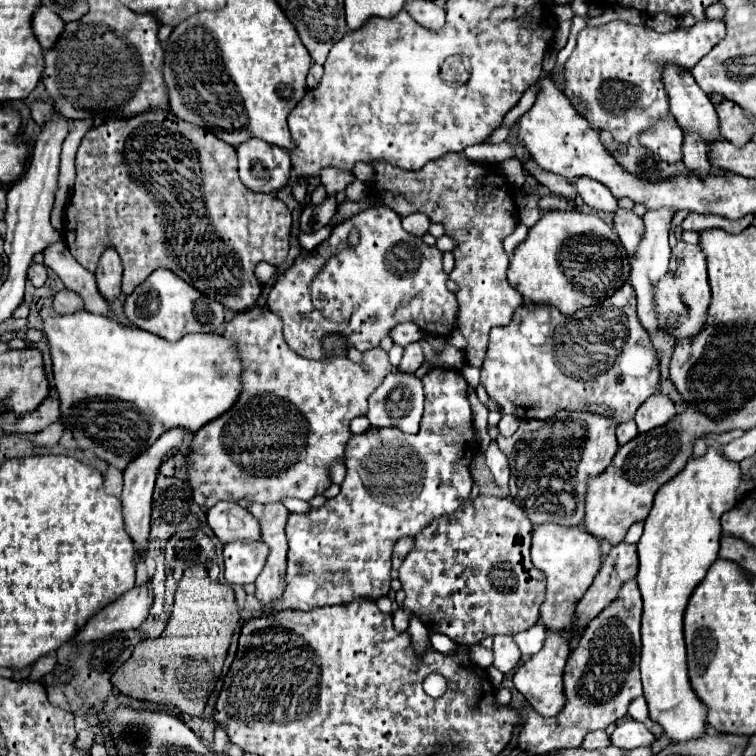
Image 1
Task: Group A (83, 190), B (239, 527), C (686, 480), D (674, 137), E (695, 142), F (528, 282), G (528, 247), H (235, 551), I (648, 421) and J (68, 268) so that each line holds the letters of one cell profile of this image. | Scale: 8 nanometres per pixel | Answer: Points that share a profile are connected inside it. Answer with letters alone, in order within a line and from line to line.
A
B
C
D
E
F G
H
I
J

